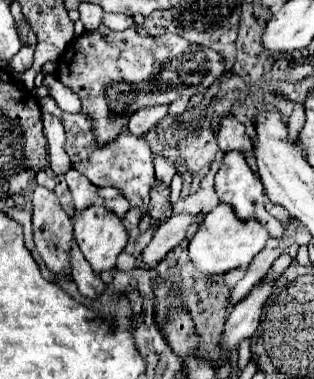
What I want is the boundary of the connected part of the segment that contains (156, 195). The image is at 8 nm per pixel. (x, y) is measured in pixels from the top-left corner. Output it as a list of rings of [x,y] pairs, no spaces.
[[[156,182],[152,188],[152,194],[150,194],[150,204],[146,208],[152,214],[152,220],[158,220],[162,216],[172,216],[168,196],[170,196],[170,188],[164,188],[162,184]]]

